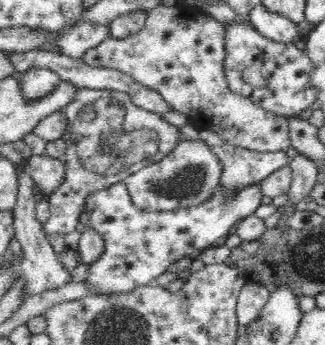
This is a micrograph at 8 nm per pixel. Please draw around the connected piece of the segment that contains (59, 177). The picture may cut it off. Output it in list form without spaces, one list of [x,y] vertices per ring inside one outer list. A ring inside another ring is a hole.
[[[46,154],[32,155],[26,163],[38,196],[48,200],[56,187],[64,180],[66,167],[63,159]]]

